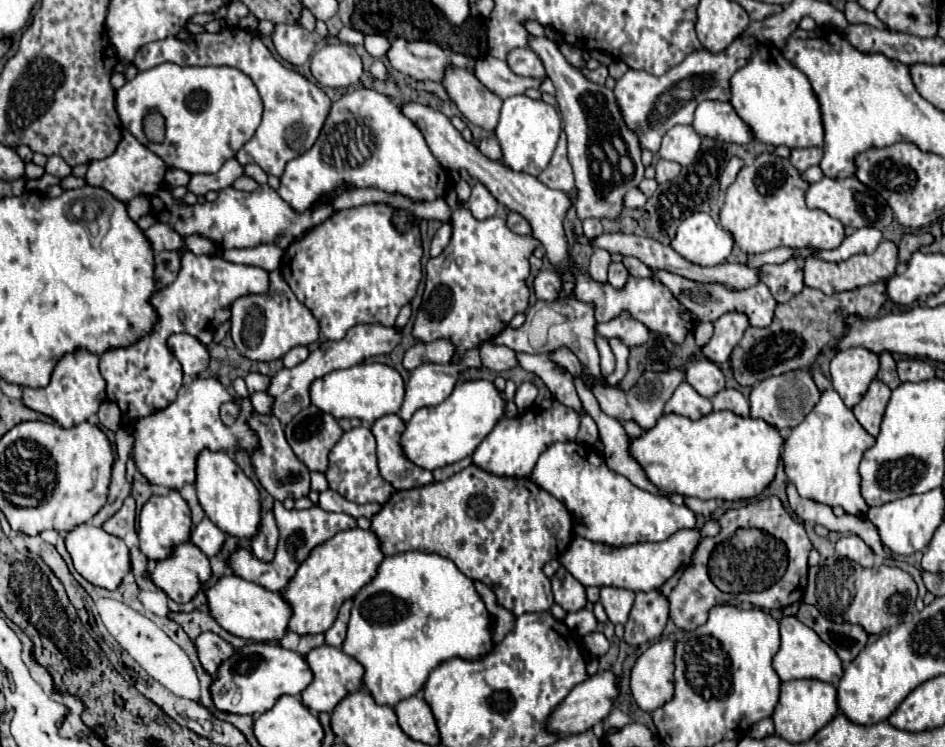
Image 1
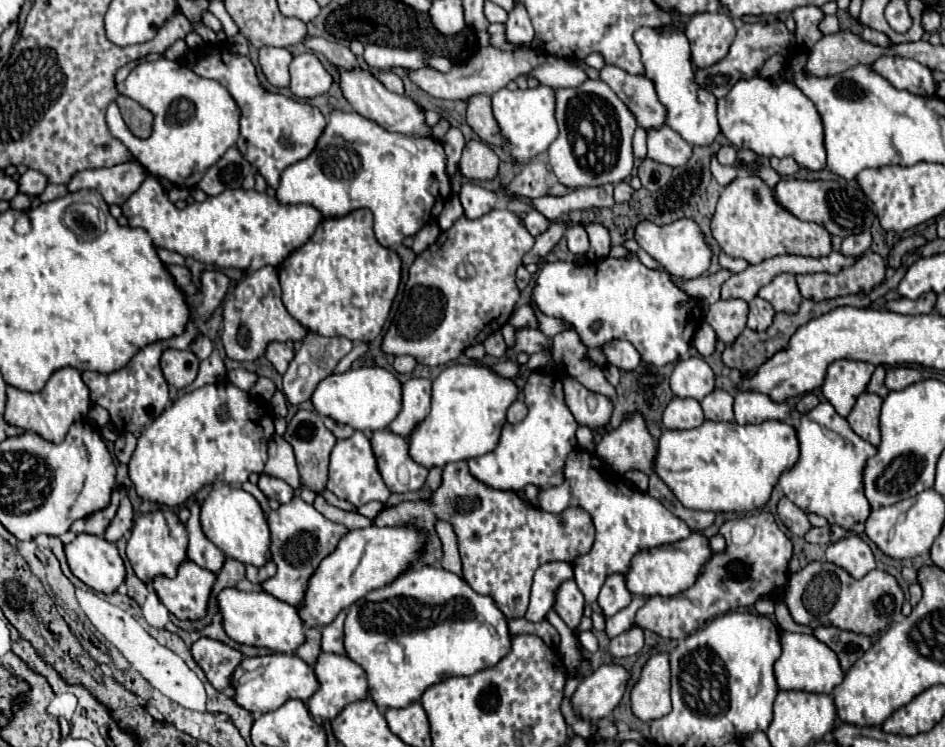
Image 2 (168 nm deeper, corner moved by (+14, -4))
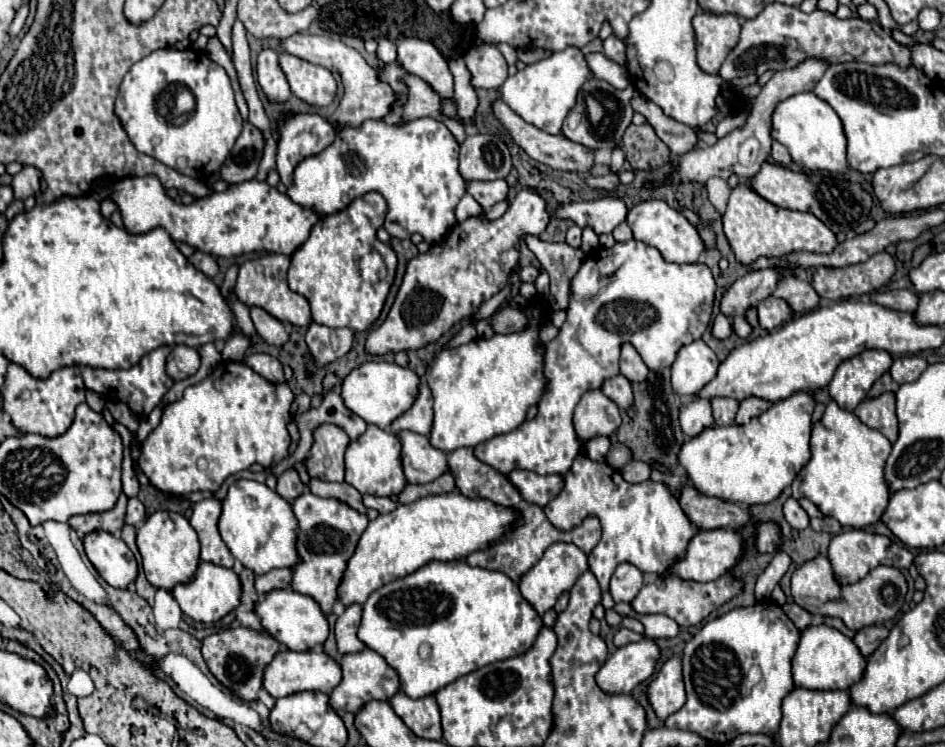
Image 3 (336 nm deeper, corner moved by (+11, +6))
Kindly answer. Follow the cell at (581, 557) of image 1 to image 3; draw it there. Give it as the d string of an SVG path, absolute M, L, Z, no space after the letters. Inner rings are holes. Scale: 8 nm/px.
M717 528L717 530L701 530L697 532L687 550L685 550L685 558L675 560L665 574L673 574L681 580L697 580L697 582L709 582L715 580L717 576L725 574L727 570L731 570L737 562L737 556L741 554L741 538L733 532L733 530L725 530L725 528Z

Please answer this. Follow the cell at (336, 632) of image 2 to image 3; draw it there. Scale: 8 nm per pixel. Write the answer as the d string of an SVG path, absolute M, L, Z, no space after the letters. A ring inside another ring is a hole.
M351 604L335 622L335 642L341 654L363 650L363 642L357 638L357 628L361 622L361 606Z

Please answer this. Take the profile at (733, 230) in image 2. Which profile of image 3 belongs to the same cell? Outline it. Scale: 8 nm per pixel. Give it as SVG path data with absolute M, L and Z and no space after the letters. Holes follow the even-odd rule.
M739 182L729 196L727 210L723 214L723 232L729 240L731 250L735 252L735 258L743 264L749 266L753 260L759 256L785 256L789 252L833 252L837 246L835 234L813 214L809 212L793 212L793 210L783 210L769 200L761 198L749 182Z

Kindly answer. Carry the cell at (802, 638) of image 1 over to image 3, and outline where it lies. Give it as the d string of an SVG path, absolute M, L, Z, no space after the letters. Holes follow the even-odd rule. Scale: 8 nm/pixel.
M819 624L807 626L801 632L797 652L793 656L793 682L795 686L809 690L847 690L855 684L865 670L865 658L851 638L843 636L839 630Z

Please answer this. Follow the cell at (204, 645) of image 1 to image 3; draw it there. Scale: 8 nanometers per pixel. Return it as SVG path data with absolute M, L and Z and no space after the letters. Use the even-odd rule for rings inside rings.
M237 628L237 630L223 630L223 632L207 636L203 640L201 650L203 650L203 658L205 658L211 674L223 686L227 686L233 694L251 702L257 698L257 692L261 690L261 672L263 672L265 664L269 664L273 654L279 650L279 642L273 640L265 632Z

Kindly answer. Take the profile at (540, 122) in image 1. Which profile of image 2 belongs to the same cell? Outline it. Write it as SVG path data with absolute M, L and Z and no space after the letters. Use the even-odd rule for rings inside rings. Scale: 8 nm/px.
M538 84L536 88L526 88L526 90L508 90L502 88L492 96L492 108L494 108L494 118L500 124L500 130L504 138L508 140L506 150L512 158L518 162L526 162L540 152L546 152L548 146L554 142L558 136L558 126L554 118L554 108L556 108L556 98L554 98L554 88Z

